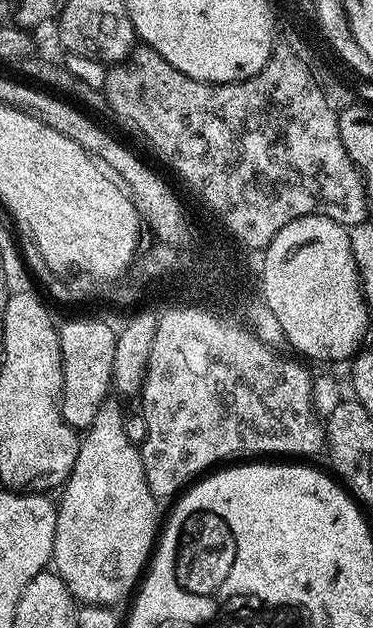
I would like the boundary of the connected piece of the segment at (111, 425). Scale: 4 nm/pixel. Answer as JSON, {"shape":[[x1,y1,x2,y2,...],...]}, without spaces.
{"shape":[[114,394,104,399,97,417,81,437,78,457,57,507,52,564,73,597,87,605,114,606,131,595,149,563,160,530,160,506,146,482,140,449,126,437,125,415,119,400]]}

